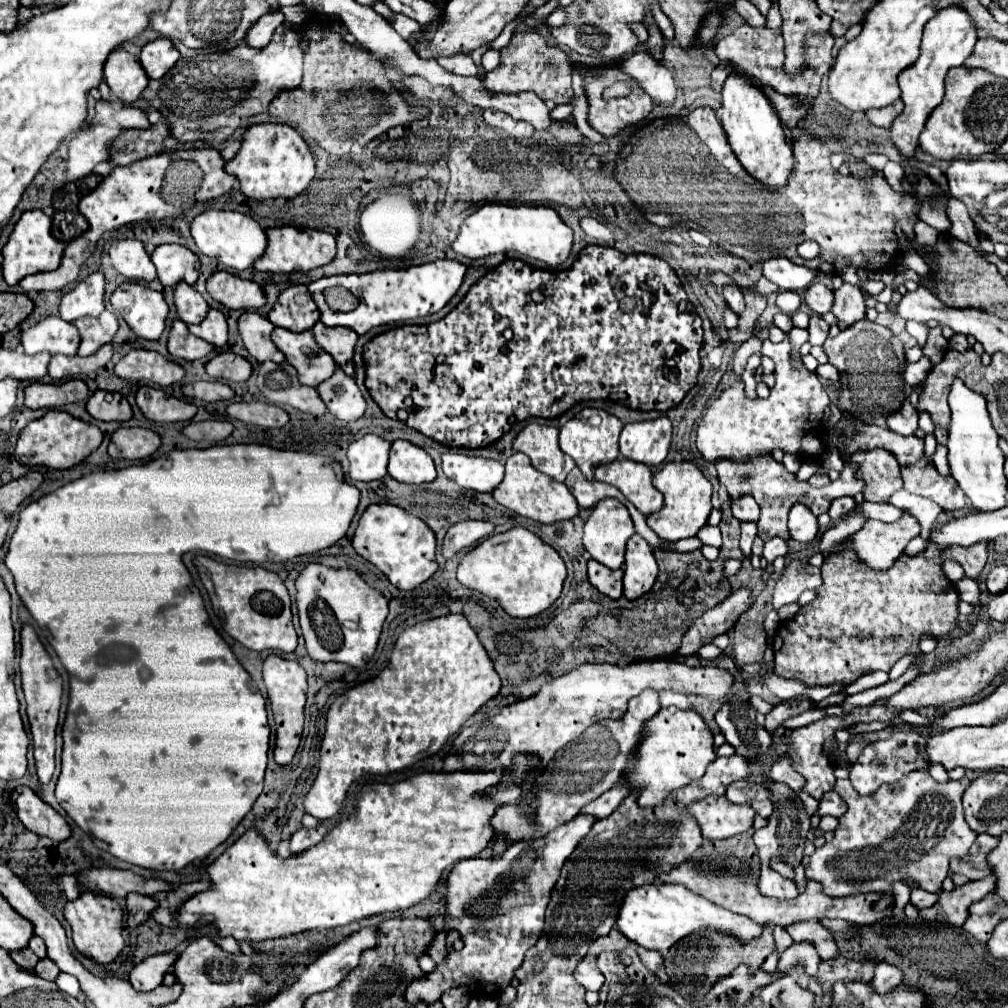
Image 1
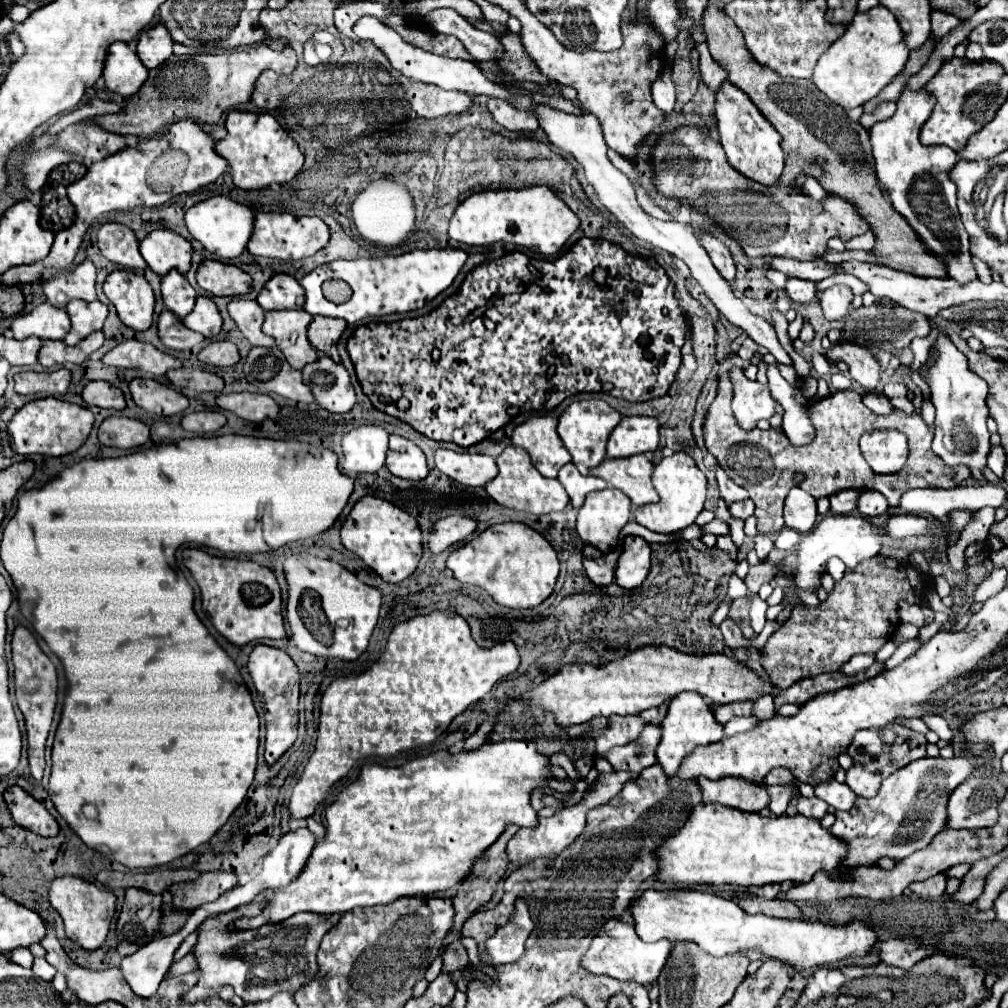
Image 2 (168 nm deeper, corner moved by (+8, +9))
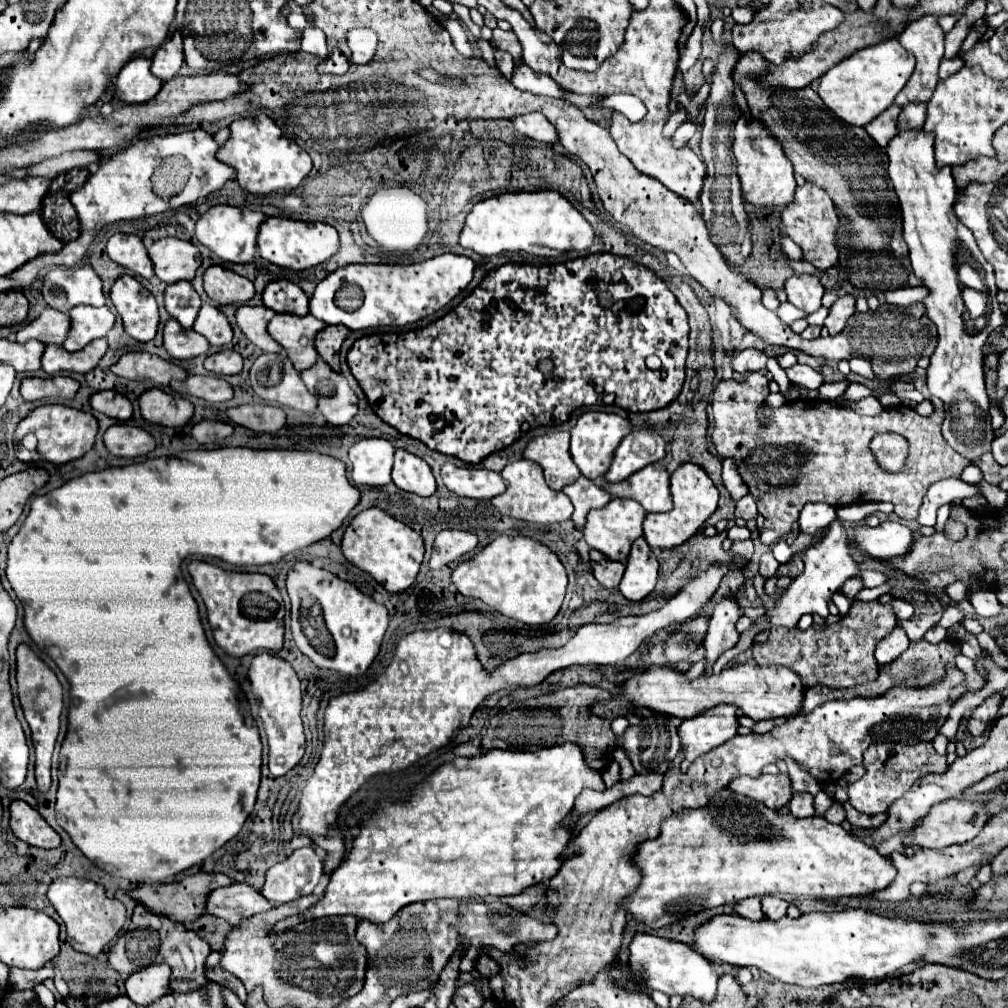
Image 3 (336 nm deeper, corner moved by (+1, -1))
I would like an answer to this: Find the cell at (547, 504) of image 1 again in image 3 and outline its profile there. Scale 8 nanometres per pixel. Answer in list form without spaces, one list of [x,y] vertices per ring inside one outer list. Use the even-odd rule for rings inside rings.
[[[519,459],[515,463],[509,463],[503,471],[501,477],[507,485],[507,491],[503,495],[497,495],[491,499],[491,503],[509,517],[531,521],[531,523],[541,523],[541,525],[551,525],[551,523],[563,523],[571,517],[571,501],[567,501],[567,495],[563,491],[553,491],[545,479],[543,479],[543,469],[527,459]]]

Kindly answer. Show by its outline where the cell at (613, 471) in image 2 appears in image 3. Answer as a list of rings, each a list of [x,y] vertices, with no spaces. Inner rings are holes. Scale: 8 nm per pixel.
[[[659,461],[633,473],[631,477],[627,477],[627,481],[619,481],[615,485],[611,485],[609,481],[601,481],[601,487],[611,497],[635,499],[647,513],[661,513],[673,507],[669,493],[669,473]]]

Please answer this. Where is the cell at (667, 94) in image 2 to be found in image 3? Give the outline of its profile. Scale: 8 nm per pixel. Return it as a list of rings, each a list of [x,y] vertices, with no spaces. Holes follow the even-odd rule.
[[[685,121],[683,125],[679,125],[679,129],[673,135],[673,147],[683,147],[693,135],[695,135],[695,123]]]

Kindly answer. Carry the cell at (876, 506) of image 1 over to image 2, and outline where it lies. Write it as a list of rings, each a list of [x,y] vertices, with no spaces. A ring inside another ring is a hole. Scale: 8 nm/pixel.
[[[972,485],[954,489],[912,489],[900,499],[898,511],[902,513],[930,513],[936,519],[944,519],[948,511],[968,509],[978,511],[986,505],[1000,507],[1006,499],[1006,491],[1000,485]]]

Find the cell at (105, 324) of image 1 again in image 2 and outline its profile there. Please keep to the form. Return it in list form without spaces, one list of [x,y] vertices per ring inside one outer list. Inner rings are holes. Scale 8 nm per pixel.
[[[72,301],[66,307],[70,321],[72,321],[72,329],[70,333],[64,337],[66,345],[76,345],[82,339],[86,339],[90,333],[100,331],[106,317],[108,317],[108,307],[100,301]]]

